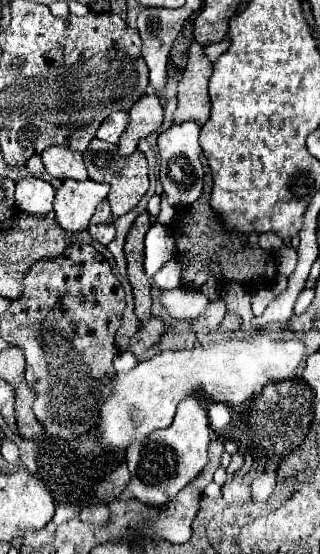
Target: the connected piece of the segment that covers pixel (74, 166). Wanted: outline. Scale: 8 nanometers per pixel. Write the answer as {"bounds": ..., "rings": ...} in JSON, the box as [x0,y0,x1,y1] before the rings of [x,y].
{"bounds":[41,147,87,181],"rings":[[[47,147],[41,153],[41,157],[43,157],[43,163],[45,163],[45,171],[55,179],[75,179],[75,181],[87,179],[83,155],[75,153],[73,149]]]}

